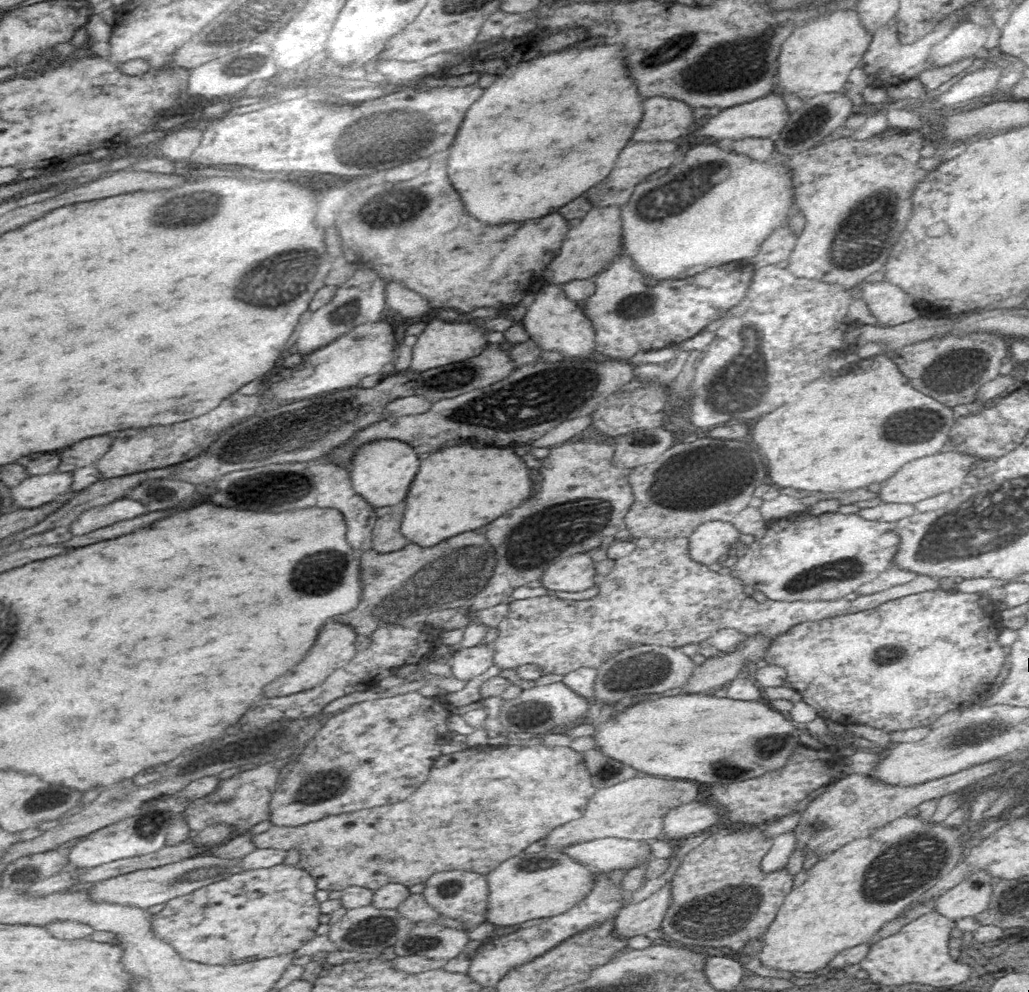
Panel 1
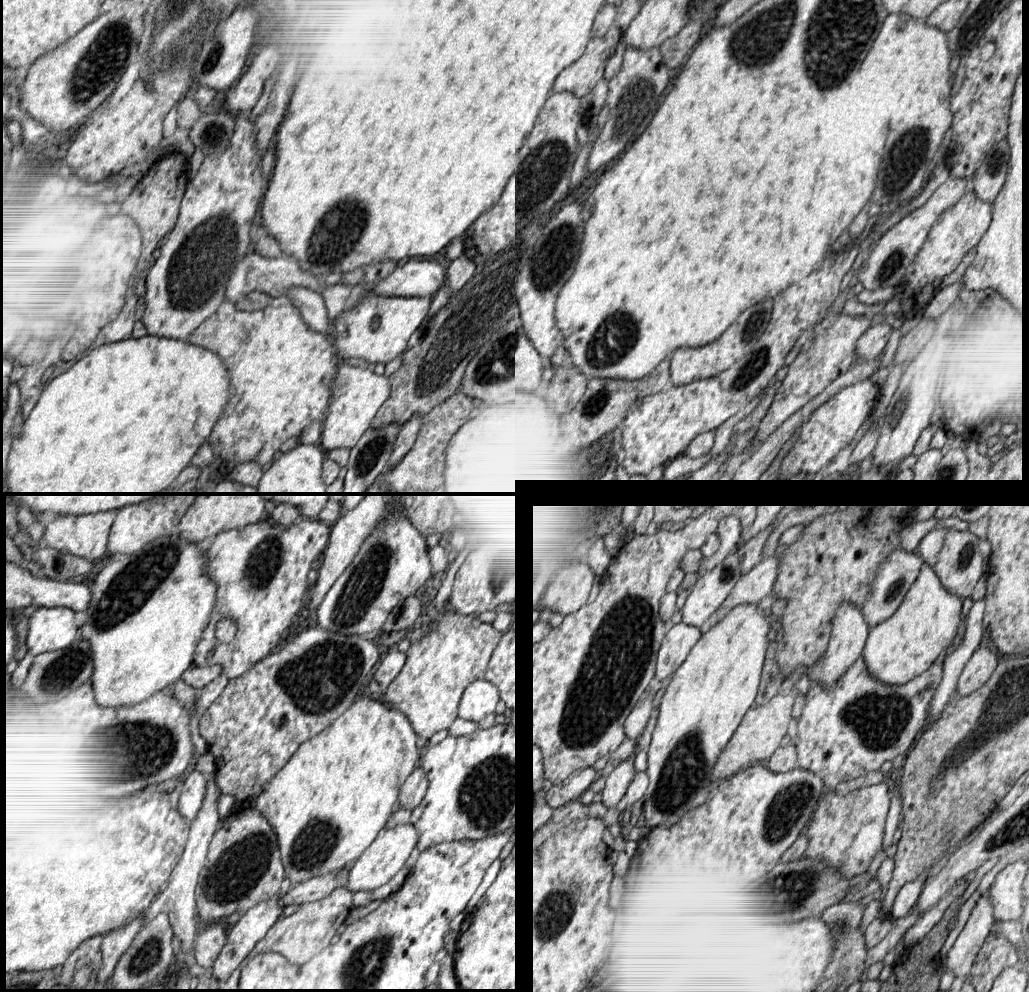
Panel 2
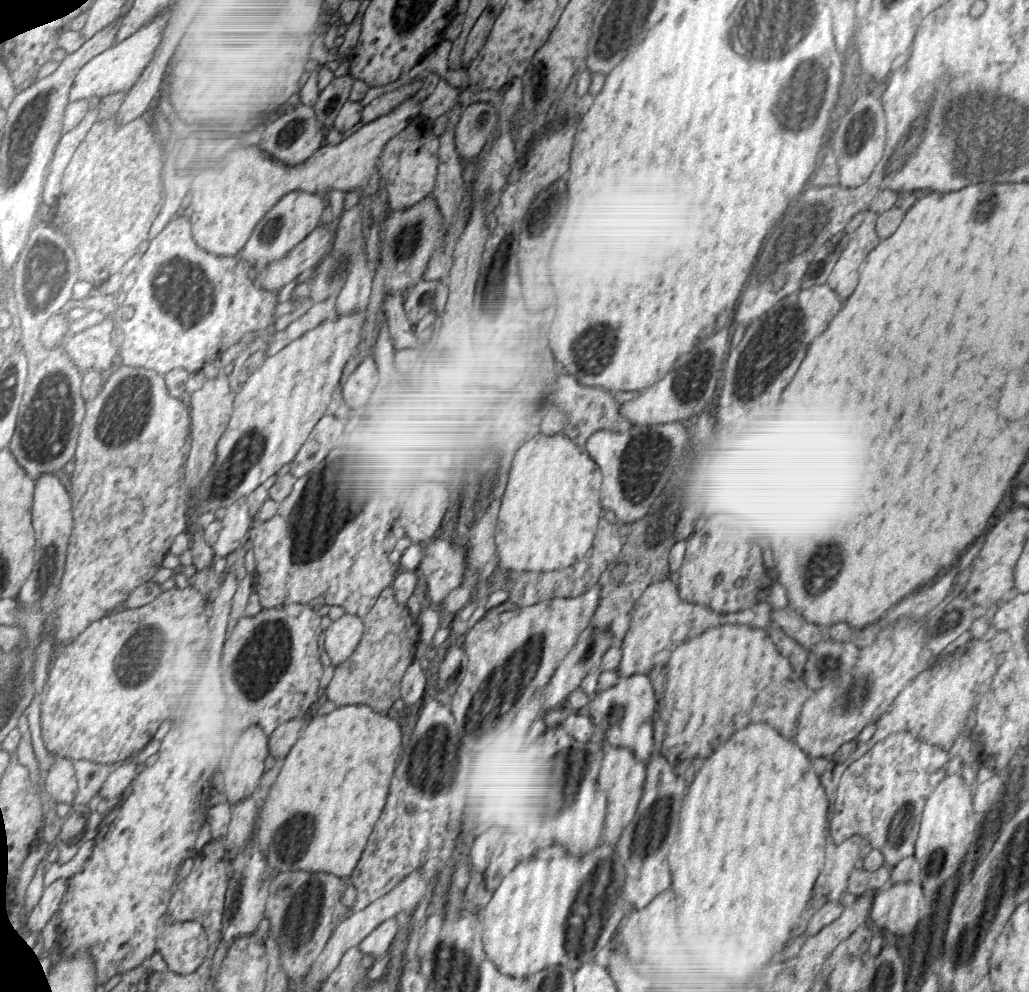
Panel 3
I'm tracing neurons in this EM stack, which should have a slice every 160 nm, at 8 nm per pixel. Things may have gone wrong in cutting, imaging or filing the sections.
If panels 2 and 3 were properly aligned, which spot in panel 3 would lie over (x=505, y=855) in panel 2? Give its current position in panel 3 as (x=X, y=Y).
(x=194, y=667)

